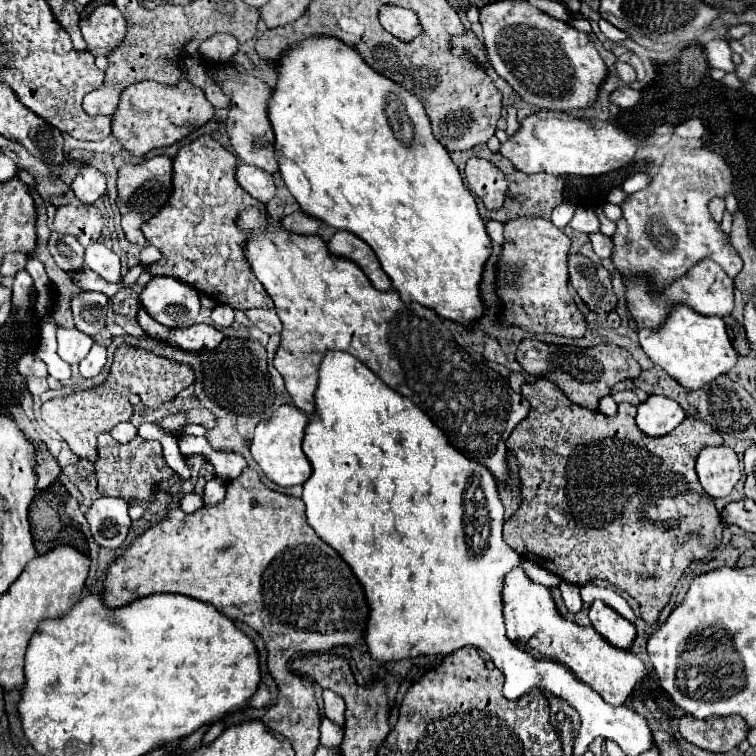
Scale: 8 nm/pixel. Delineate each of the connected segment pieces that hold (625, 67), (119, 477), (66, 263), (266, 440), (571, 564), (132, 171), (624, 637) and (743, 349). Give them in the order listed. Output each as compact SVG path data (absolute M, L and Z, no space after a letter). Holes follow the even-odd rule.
M616 62L616 74L618 74L618 78L622 80L622 82L634 82L636 80L636 72L634 72L634 68L630 66L630 64L626 64L626 62Z
M110 434L98 436L98 458L94 462L94 472L98 480L98 492L102 496L120 496L126 502L148 502L152 498L152 484L168 480L174 470L166 464L160 442L146 442L136 436L128 444L116 442Z
M52 232L50 242L48 242L48 250L54 256L56 264L62 270L78 270L82 268L82 256L84 256L84 248L78 244L78 240L70 234L58 234Z
M284 404L280 406L274 416L266 422L260 422L256 426L256 438L252 440L252 456L256 458L258 466L264 470L264 474L278 486L296 486L296 484L304 484L310 474L312 474L312 466L306 458L306 454L302 452L302 438L304 438L304 430L308 426L308 416L298 410L292 404Z
M546 378L522 384L522 396L528 398L530 412L506 442L518 456L522 504L504 522L506 544L522 558L558 574L570 584L582 586L598 578L608 580L640 604L640 616L646 624L656 626L684 570L692 562L706 558L722 540L722 518L714 500L702 490L694 470L698 452L706 446L722 446L722 436L710 424L686 418L670 434L652 438L636 426L634 404L622 402L616 416L606 416L570 402Z
M154 156L142 164L124 164L118 172L118 208L122 214L122 228L130 242L134 244L146 244L146 238L140 230L144 222L148 222L154 214L162 210L162 206L168 202L172 194L172 158L168 156ZM140 206L142 206L142 218L140 218Z
M594 600L590 606L590 620L594 630L598 630L612 646L620 646L622 650L630 650L636 640L636 628L632 622L622 618L616 610L612 610L602 600Z
M724 316L724 322L726 322L726 328L728 328L728 336L734 344L734 348L738 350L738 354L748 354L750 352L750 344L748 344L748 338L742 330L742 324L738 324L732 316Z

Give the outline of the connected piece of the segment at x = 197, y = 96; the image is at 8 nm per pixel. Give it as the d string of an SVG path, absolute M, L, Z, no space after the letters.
M144 80L128 86L122 92L118 110L114 112L112 134L128 152L132 152L134 156L144 156L154 148L176 144L192 130L206 124L214 116L214 112L216 110L206 100L204 92L186 80L174 86Z

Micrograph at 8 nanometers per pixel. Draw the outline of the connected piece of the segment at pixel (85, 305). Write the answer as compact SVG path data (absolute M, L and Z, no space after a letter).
M82 292L72 300L74 324L80 332L94 336L106 326L108 298L102 292Z

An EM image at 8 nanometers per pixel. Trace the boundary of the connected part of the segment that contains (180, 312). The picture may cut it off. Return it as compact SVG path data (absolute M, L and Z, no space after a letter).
M154 278L142 294L140 304L146 312L164 326L192 326L200 312L200 298L192 286L178 282L176 278Z

